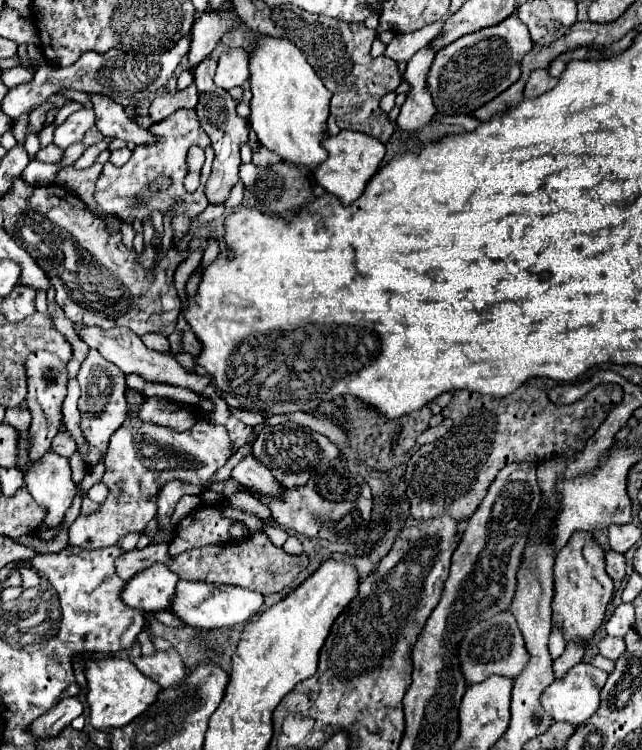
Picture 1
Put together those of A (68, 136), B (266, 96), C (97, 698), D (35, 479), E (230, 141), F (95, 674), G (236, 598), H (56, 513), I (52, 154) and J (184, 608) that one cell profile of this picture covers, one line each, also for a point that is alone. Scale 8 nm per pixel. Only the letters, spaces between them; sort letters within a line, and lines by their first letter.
A
B
C F
D H
E
G J
I

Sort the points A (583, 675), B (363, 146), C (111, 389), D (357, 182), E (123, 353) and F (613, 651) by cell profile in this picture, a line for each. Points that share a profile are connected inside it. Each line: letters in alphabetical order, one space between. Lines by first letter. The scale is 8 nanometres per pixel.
A
B D
C
E
F

